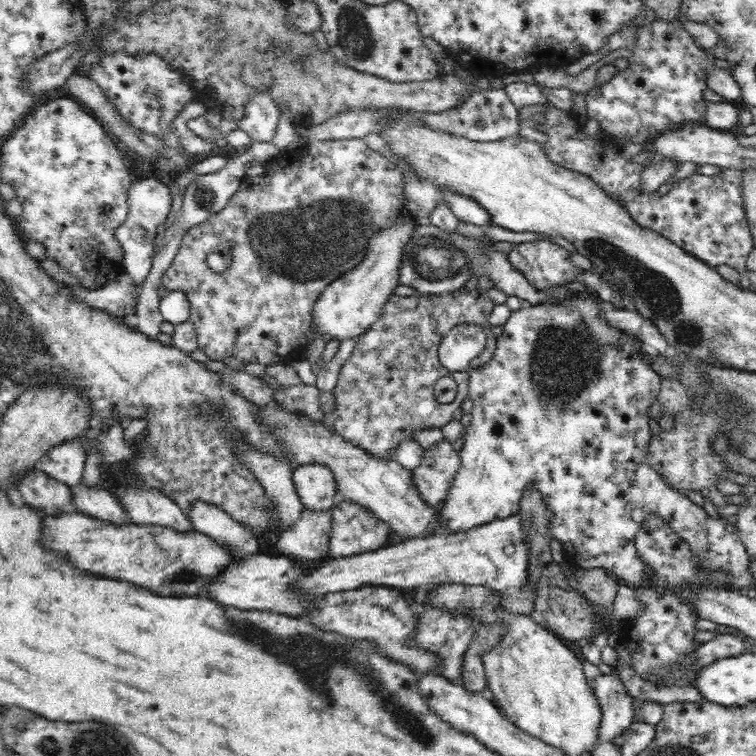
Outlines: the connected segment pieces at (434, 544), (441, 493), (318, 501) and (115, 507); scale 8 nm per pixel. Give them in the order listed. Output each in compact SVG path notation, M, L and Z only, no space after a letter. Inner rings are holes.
M516 513L495 520L486 525L476 527L468 532L450 535L436 533L435 535L414 536L407 538L402 543L387 547L380 547L375 551L368 551L351 557L328 558L323 566L313 570L313 573L299 584L306 592L316 595L325 595L332 592L342 592L360 588L364 585L384 585L399 588L402 592L416 589L421 586L443 584L464 585L465 587L480 586L488 589L488 596L504 595L510 588L522 588L529 582L529 560L531 549L527 548L524 535L521 531L520 515Z
M442 440L422 449L422 458L418 466L410 468L410 475L420 501L426 507L434 509L446 496L448 482L454 476L454 470L458 468L460 461L451 442Z
M320 462L298 465L293 471L293 482L305 508L326 510L338 500L337 480L329 466Z
M83 478L70 488L73 509L112 522L126 522L128 520L124 509L120 507L120 503L110 491L100 488L96 484L88 486Z

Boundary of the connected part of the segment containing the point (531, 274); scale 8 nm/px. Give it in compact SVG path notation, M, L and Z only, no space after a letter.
M538 238L532 242L512 242L511 259L516 264L517 268L522 272L526 278L540 290L548 290L548 288L560 288L566 286L570 282L581 280L588 274L586 270L582 270L580 266L574 264L571 253L566 251L566 248Z

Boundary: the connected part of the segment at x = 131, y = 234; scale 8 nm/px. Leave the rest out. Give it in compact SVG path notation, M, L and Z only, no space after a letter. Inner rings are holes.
M156 178L142 179L136 182L130 190L130 214L126 222L116 231L116 236L126 255L124 270L135 278L135 282L142 282L152 271L154 260L159 253L156 247L158 226L168 220L173 198L172 187L167 182L162 182Z

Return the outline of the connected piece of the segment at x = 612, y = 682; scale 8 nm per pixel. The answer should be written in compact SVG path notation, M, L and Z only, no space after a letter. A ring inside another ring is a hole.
M601 674L596 678L596 683L593 686L603 710L599 738L601 740L609 740L609 738L626 733L629 726L634 723L634 716L636 716L637 705L635 704L635 698L628 694L626 686L616 674Z

